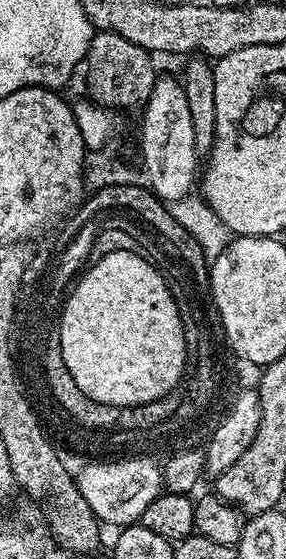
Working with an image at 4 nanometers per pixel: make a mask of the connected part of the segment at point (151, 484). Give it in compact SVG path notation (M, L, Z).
M130 455L127 461L112 461L102 459L97 463L86 463L79 473L76 473L78 490L84 499L88 499L88 507L98 517L99 522L117 527L125 527L141 522L144 507L152 503L158 494L163 492L162 472L159 462L149 461L146 455Z

